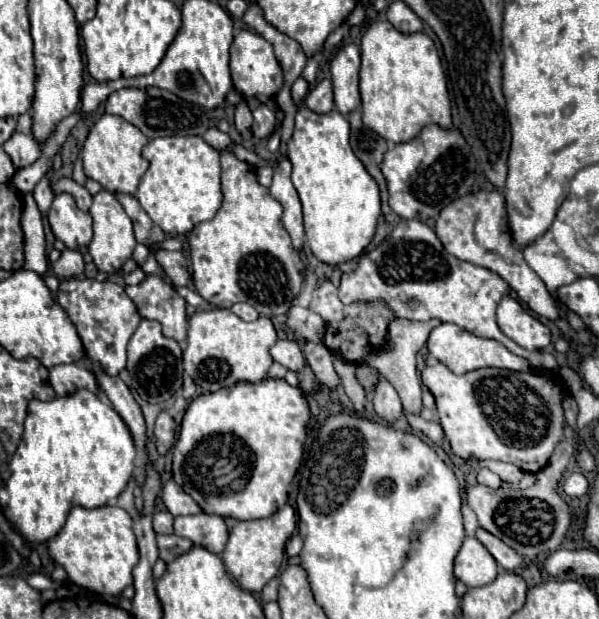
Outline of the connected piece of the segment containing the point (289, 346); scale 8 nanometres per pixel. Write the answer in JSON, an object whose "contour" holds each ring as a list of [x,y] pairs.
{"contour":[[[277,340],[277,344],[271,348],[271,356],[275,362],[279,362],[285,368],[295,370],[295,372],[299,372],[305,364],[303,352],[297,346],[297,342],[293,342],[293,340]]]}

